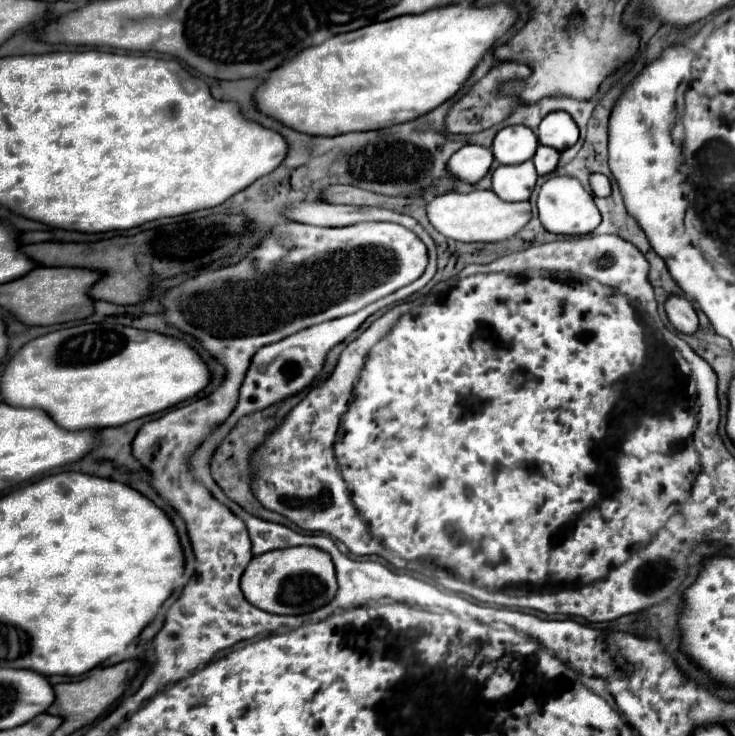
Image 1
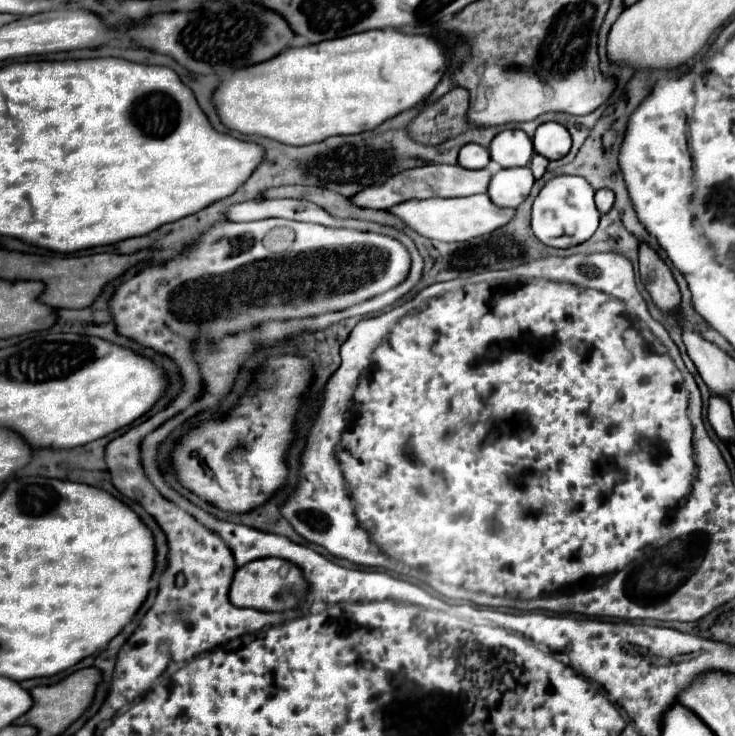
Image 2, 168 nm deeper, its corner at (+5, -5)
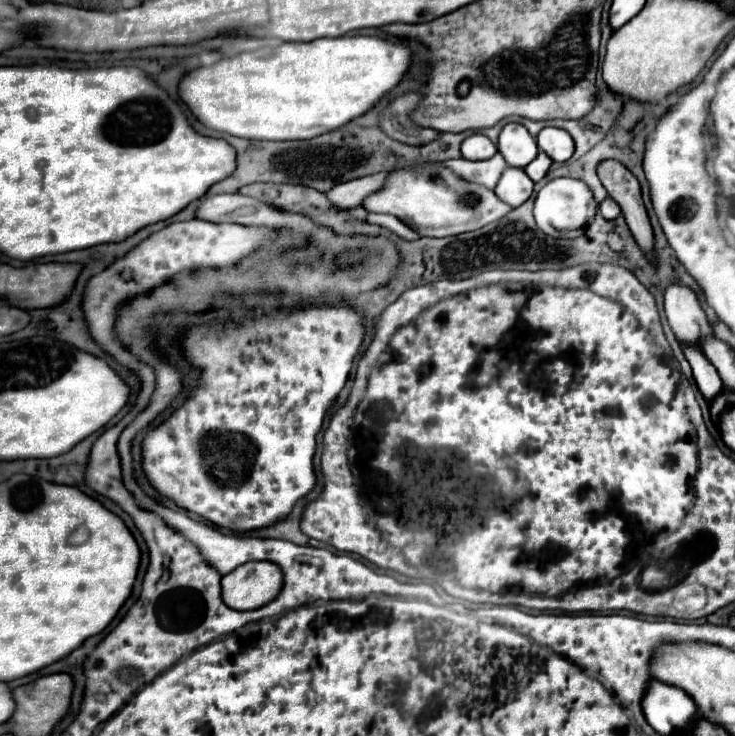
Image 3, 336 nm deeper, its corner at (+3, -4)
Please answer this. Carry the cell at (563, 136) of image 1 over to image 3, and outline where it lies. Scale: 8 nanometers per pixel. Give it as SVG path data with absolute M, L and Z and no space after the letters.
M545 127L537 135L537 145L541 151L545 151L553 161L567 161L573 155L573 139L567 131Z

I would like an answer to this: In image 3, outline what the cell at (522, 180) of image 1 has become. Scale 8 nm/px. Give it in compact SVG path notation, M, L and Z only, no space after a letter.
M507 167L495 187L495 195L505 201L511 207L519 207L531 197L533 191L533 181L529 175L525 175L523 169L517 167Z

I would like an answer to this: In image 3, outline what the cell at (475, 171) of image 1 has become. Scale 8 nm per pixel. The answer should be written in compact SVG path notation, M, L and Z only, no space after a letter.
M469 135L463 143L461 143L461 155L463 159L469 161L485 161L491 159L497 153L497 147L485 137L485 135Z

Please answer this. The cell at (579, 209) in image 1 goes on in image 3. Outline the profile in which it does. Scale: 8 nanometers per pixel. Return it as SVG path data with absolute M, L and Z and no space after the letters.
M561 177L561 179L549 181L539 191L535 199L533 215L535 215L537 227L545 231L545 235L553 239L575 239L577 235L581 235L581 231L585 231L585 227L589 227L589 223L593 221L593 215L597 215L597 201L593 199L593 193L589 191L587 183L581 183L579 179Z

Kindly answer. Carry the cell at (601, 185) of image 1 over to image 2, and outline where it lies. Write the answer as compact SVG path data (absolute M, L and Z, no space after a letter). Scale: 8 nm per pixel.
M607 188L597 190L597 194L595 194L595 204L597 204L597 208L599 208L601 214L607 214L607 212L611 210L613 202L615 202L615 194L613 194L611 190L607 190Z

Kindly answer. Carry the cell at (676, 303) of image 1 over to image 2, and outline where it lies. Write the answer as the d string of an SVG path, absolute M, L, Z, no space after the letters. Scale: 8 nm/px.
M641 242L639 246L639 274L653 302L661 310L675 312L679 308L681 294L677 282L671 276L671 270L659 258L659 254L653 248L649 248L645 242Z

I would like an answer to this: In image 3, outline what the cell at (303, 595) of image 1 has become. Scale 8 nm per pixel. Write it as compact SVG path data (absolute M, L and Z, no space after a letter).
M249 561L221 579L223 601L231 609L257 609L271 603L283 587L283 571L271 561Z

